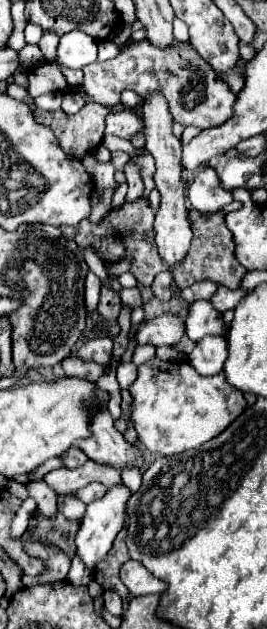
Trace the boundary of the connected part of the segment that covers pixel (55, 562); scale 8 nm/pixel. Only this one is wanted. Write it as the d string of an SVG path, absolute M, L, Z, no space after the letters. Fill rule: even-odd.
M31 541L27 545L27 551L31 555L39 555L43 561L49 563L49 573L45 573L41 577L33 577L33 585L37 585L37 583L55 583L55 581L63 581L67 577L71 561L61 551L53 549L53 547L45 547L43 543L31 543Z

